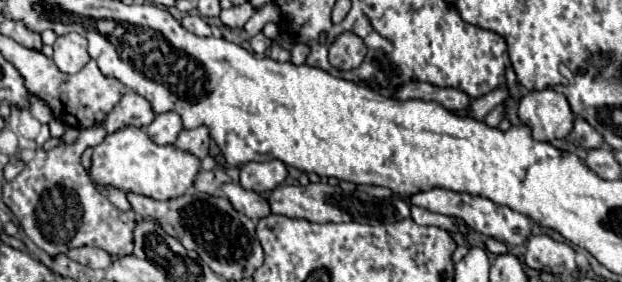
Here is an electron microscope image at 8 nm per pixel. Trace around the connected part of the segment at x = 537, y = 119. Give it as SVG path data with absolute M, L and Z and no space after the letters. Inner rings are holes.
M552 88L526 94L518 104L518 118L532 130L532 138L540 142L566 138L574 122L564 94Z

